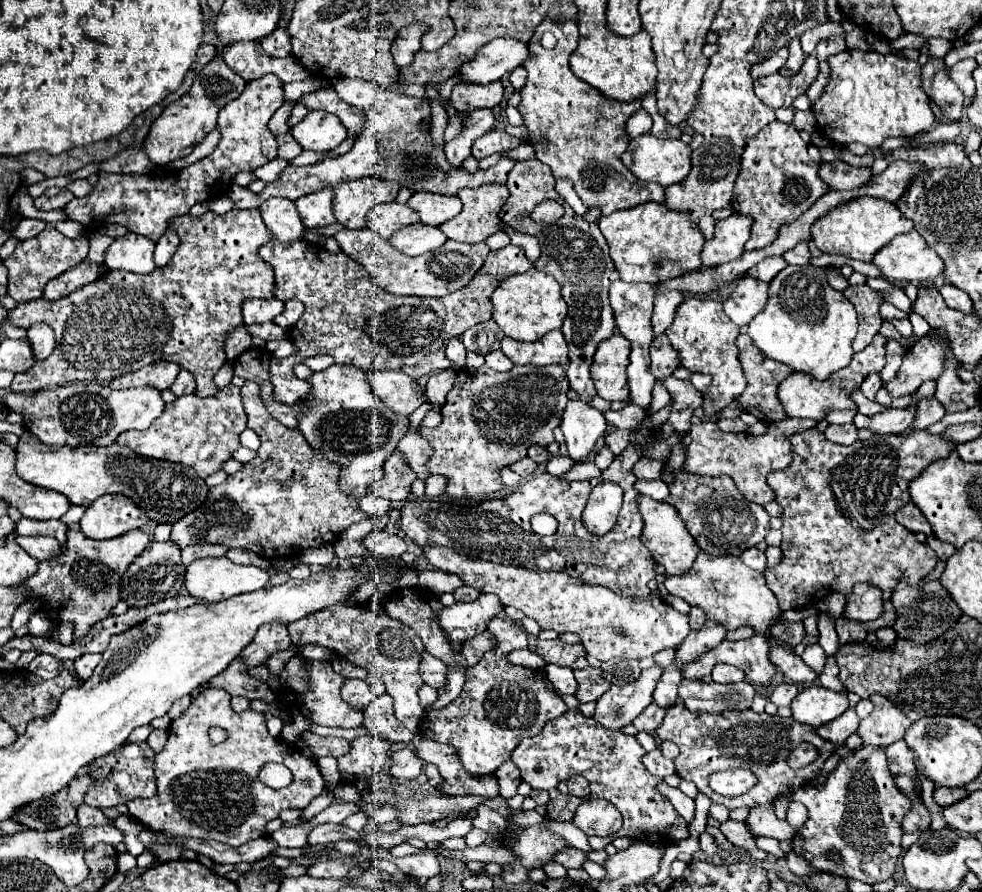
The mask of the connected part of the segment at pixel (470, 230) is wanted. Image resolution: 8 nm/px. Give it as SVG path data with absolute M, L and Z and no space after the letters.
M486 184L478 188L462 188L458 190L458 198L462 200L462 212L442 224L442 232L456 242L482 242L494 232L502 230L500 208L510 196L508 188L502 184Z

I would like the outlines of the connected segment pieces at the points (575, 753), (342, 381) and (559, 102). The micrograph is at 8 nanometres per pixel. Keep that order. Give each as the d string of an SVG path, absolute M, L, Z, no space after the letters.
M566 710L560 718L546 722L540 734L522 738L522 742L514 748L512 762L518 766L524 782L550 794L546 806L550 818L564 822L568 820L568 810L574 810L582 802L580 798L562 794L558 790L562 780L580 774L590 782L592 798L606 798L620 810L624 824L618 836L642 838L654 844L670 846L690 836L688 822L656 790L656 778L642 764L644 754L646 750L636 742L634 736L606 730L594 718L586 718L580 710Z
M332 364L322 372L314 372L312 378L308 380L312 384L312 392L304 398L306 402L310 402L312 412L300 418L298 428L314 450L322 452L330 462L336 462L344 468L340 476L340 490L360 498L368 494L368 486L374 478L382 478L386 458L394 452L398 440L406 434L410 424L408 418L398 418L394 412L382 412L384 404L370 390L370 384L366 382L366 372L368 370L358 370L356 366L336 366L336 364Z
M556 20L556 22L540 22L532 40L528 42L528 60L522 68L528 72L526 84L520 90L522 102L518 112L524 116L526 128L530 130L530 144L536 150L536 156L552 168L554 178L570 178L576 194L584 202L584 206L598 206L602 216L608 216L616 210L634 208L642 202L664 202L664 188L656 182L638 180L620 160L628 146L628 136L624 132L626 120L642 108L642 100L638 102L610 102L610 98L602 98L598 90L586 86L580 78L576 78L568 66L568 58L572 50L578 46L578 24L574 20Z

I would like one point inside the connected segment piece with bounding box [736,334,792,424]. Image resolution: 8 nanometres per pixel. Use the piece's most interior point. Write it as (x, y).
(763, 375)

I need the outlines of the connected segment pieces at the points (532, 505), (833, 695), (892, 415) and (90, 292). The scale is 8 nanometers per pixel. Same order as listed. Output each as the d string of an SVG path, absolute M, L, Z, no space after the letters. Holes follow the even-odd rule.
M630 444L608 466L608 480L622 486L624 504L616 526L600 538L592 536L584 528L580 516L586 506L588 494L592 492L596 482L602 482L602 476L582 482L580 480L570 482L548 472L526 480L516 492L504 498L484 500L478 504L456 504L440 498L406 502L402 506L400 528L418 546L426 546L426 542L438 542L440 546L450 546L452 550L458 550L468 558L486 558L500 564L542 562L542 570L566 572L570 576L584 580L586 584L592 586L602 584L620 596L648 596L650 594L648 582L656 578L654 572L656 562L654 558L650 558L650 552L646 550L646 546L642 546L640 540L642 516L638 512L636 504L638 492L634 488L638 478L632 472L632 466L638 460L640 460L638 446ZM538 512L554 514L554 518L558 520L556 534L540 536L532 530L530 520Z
M812 684L794 698L790 708L792 708L792 718L796 722L818 728L838 718L842 712L846 712L848 698L846 694L838 694L838 692L826 690L824 686Z
M908 406L908 408L886 408L884 412L868 418L864 414L856 414L854 416L854 424L856 428L870 428L878 434L900 434L902 430L910 428L914 422L914 414L916 414L916 406Z
M234 208L222 216L214 212L206 212L198 218L186 214L174 218L170 226L180 234L180 246L170 262L156 268L152 274L140 276L124 270L110 270L96 282L74 290L58 302L38 298L10 310L10 320L15 326L27 330L36 322L46 322L56 332L54 352L46 360L36 362L30 370L16 374L10 386L14 392L38 392L76 380L106 386L106 382L114 380L116 376L140 370L158 360L170 360L194 374L196 394L200 398L218 394L220 388L214 384L214 376L226 362L224 334L242 324L242 302L246 298L272 298L274 268L258 258L260 246L270 240L270 230L266 230L266 224L256 208Z

